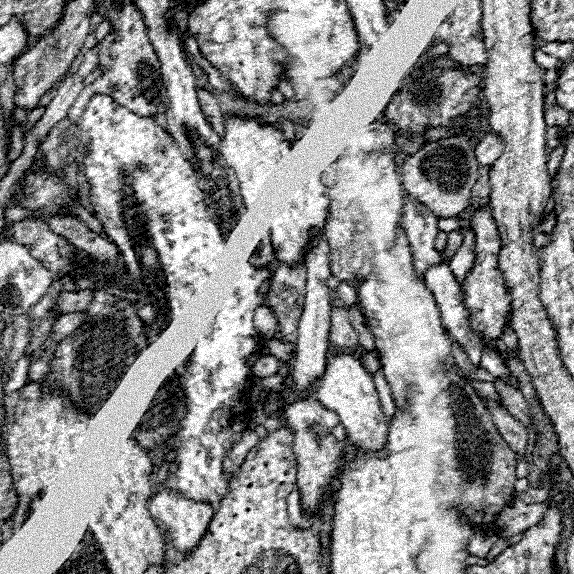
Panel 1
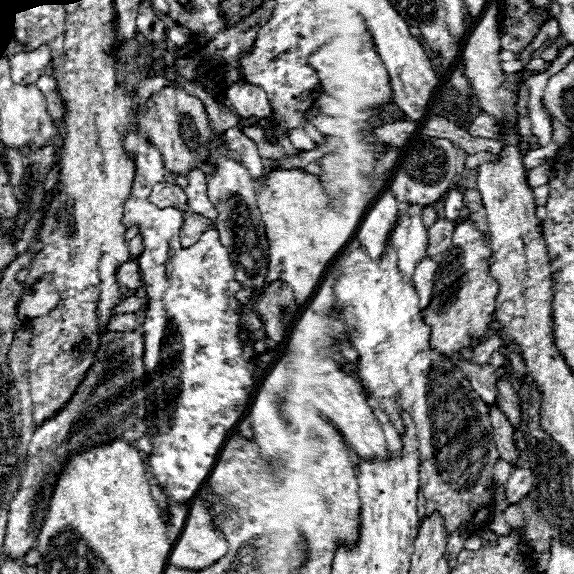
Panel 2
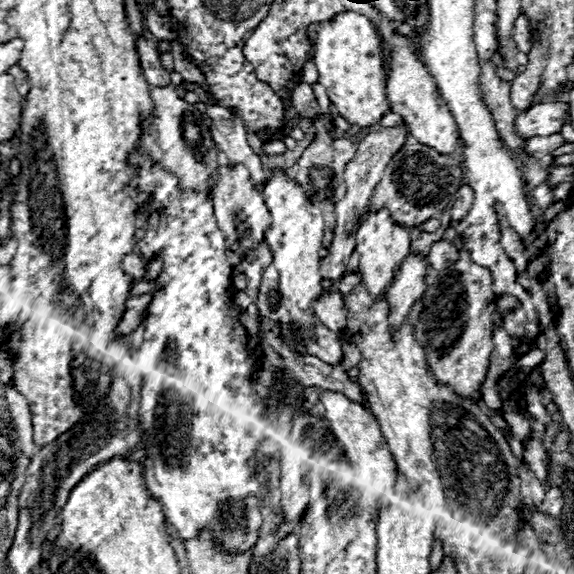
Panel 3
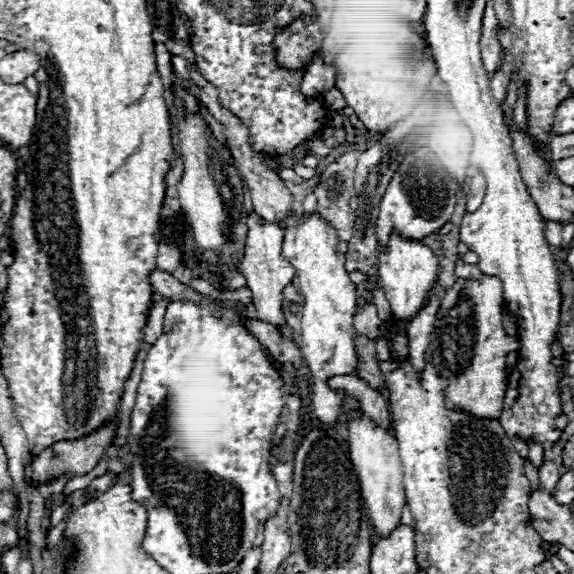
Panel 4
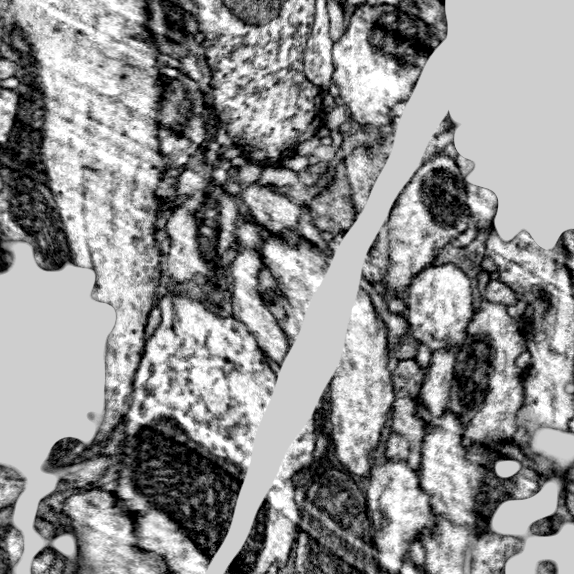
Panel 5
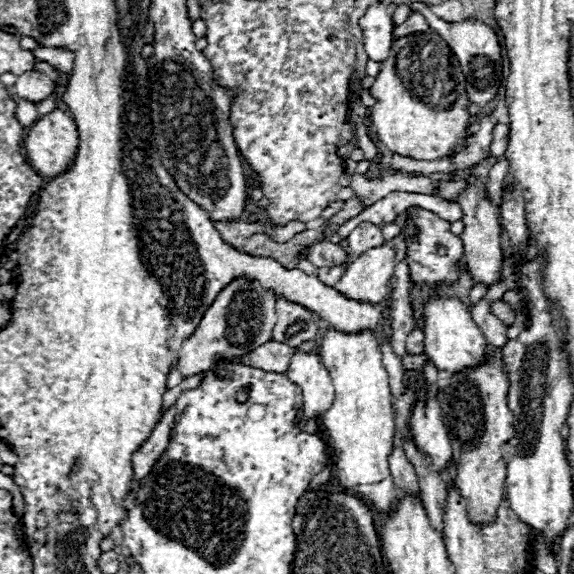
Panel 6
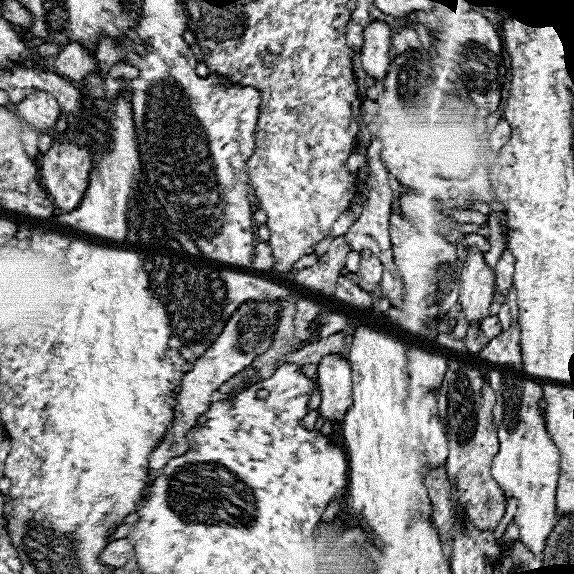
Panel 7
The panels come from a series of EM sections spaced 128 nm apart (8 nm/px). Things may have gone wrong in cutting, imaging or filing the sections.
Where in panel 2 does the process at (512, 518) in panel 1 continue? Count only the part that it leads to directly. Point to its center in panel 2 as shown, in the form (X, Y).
(521, 483)

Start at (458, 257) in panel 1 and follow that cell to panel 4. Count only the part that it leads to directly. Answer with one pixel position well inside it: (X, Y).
(477, 190)

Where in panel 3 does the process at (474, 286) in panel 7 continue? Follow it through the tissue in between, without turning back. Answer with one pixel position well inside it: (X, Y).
(413, 96)

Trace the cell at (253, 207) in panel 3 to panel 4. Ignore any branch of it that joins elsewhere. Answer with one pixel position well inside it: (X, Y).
(267, 272)

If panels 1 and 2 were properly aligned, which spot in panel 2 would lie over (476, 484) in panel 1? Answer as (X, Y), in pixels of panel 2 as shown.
(455, 461)

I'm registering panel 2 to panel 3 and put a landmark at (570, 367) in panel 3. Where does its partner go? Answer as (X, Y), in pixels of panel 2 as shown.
(568, 341)

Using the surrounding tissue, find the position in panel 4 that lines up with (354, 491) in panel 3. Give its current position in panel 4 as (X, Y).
(340, 499)

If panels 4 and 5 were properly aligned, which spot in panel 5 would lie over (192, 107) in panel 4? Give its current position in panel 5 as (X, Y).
(191, 108)

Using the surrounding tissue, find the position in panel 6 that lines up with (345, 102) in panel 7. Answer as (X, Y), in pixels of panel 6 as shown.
(351, 92)

